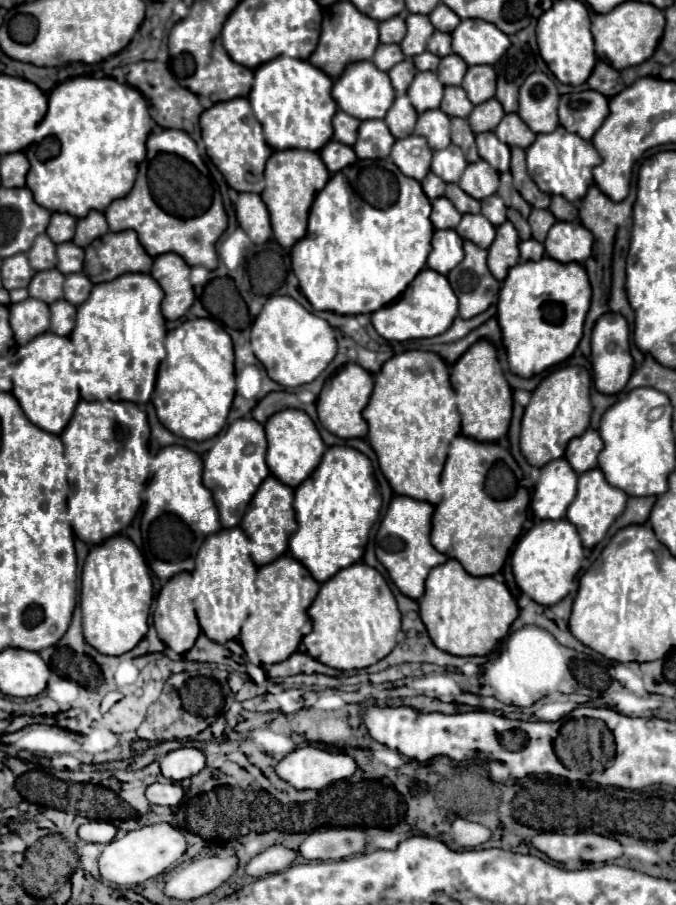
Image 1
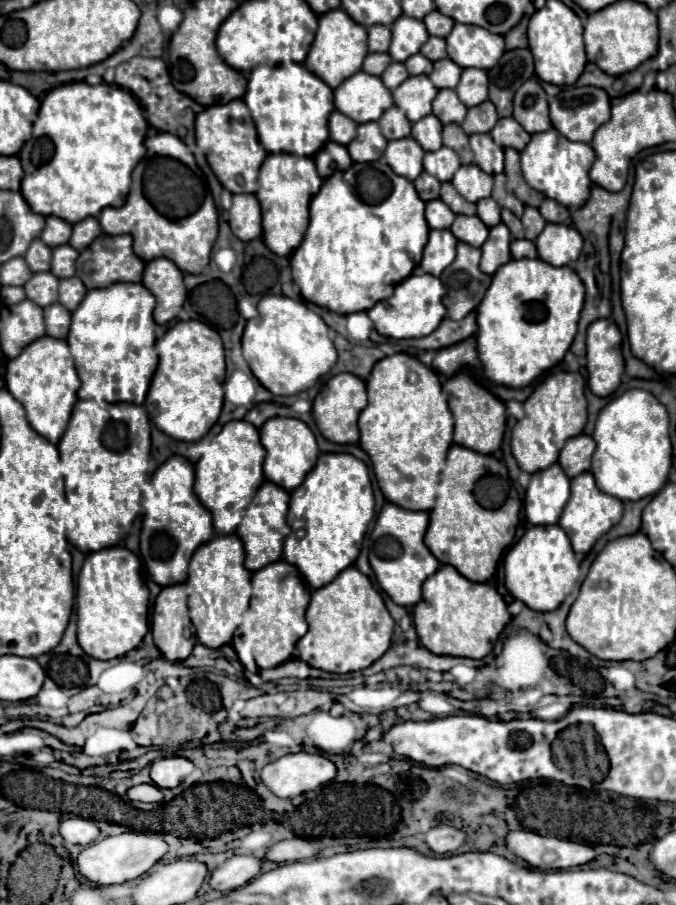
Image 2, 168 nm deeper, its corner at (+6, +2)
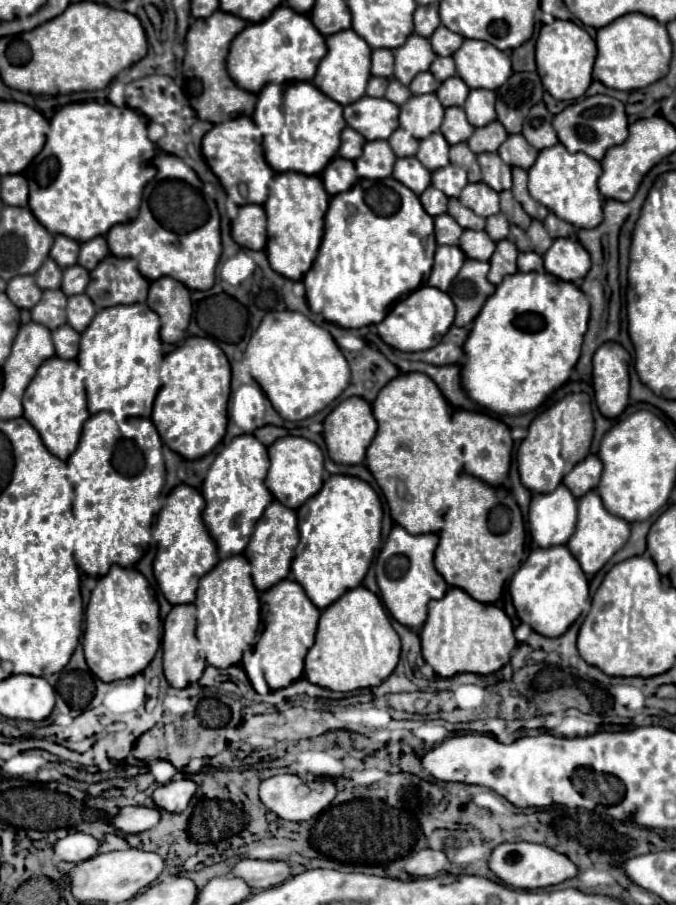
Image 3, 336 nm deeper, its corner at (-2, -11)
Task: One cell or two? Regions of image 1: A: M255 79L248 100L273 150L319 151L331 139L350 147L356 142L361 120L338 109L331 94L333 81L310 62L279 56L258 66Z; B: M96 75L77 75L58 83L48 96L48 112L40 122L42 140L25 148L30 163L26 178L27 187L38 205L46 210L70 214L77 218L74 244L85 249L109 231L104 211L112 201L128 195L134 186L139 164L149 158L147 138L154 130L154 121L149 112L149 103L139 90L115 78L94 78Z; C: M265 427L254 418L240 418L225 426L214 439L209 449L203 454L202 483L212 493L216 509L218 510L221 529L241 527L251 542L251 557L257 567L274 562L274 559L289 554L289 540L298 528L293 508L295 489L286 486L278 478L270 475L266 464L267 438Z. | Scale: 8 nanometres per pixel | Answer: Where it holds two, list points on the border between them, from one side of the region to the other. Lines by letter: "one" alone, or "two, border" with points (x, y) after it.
A: two, border (339, 109), (332, 116), (331, 120), (333, 138)
B: two, border (102, 213), (99, 210), (91, 210), (83, 217), (77, 219)
C: two, border (271, 475), (257, 487), (241, 517), (239, 526)

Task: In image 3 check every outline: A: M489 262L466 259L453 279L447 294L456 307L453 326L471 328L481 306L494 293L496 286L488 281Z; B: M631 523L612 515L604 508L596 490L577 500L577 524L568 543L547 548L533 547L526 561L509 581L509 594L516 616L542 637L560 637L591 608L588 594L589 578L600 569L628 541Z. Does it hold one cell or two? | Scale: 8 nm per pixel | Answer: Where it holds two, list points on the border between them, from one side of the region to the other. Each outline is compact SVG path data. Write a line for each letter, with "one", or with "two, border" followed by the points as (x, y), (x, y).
A: one
B: two, border (566, 546), (576, 562), (588, 578)

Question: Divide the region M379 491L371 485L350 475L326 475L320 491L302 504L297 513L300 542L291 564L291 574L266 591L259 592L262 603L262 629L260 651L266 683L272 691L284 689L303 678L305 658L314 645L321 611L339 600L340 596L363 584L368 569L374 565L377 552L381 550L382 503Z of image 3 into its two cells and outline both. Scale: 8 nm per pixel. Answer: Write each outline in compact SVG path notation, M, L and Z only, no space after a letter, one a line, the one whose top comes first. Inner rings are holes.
M326 475L320 491L302 504L297 513L300 542L290 577L301 585L320 612L340 596L363 584L368 569L381 550L382 503L379 491L350 475Z
M292 577L283 579L266 591L259 592L262 603L262 629L260 629L260 651L262 651L262 669L266 683L272 691L284 689L303 678L305 658L314 645L320 609L312 604L307 593L301 589Z

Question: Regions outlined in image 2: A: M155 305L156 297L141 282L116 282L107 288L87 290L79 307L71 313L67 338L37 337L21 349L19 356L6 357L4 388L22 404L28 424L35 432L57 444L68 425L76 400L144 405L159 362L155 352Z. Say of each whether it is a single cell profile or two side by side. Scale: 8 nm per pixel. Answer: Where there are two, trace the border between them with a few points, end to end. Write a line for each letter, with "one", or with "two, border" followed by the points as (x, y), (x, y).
A: two, border (57, 339), (63, 339), (67, 344), (67, 353), (80, 383), (75, 390), (78, 399)

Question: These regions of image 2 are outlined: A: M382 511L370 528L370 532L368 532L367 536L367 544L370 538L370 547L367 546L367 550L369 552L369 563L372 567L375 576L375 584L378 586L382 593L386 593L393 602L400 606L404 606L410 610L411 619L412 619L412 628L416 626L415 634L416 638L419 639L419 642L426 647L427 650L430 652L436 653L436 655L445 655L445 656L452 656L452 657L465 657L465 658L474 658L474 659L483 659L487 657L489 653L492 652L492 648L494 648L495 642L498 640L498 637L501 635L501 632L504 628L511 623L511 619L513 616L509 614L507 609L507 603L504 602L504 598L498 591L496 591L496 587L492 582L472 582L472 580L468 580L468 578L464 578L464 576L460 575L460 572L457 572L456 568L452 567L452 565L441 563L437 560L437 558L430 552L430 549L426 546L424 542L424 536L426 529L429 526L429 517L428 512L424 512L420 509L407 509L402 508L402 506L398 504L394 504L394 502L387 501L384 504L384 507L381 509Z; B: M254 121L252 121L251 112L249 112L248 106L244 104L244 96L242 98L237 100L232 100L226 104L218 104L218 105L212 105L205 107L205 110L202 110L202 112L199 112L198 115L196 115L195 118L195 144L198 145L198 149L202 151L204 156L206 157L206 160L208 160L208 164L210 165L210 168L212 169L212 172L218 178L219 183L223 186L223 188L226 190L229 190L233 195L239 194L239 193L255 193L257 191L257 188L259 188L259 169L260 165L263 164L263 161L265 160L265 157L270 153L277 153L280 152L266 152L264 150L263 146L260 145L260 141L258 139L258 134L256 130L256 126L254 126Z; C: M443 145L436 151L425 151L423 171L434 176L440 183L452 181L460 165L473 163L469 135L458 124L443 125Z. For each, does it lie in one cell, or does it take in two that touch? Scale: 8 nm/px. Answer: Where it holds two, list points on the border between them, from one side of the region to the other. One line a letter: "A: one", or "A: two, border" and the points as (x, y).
A: two, border (441, 565), (422, 583), (421, 596), (412, 610)
B: one
C: two, border (443, 145), (447, 145), (458, 156), (461, 164)

